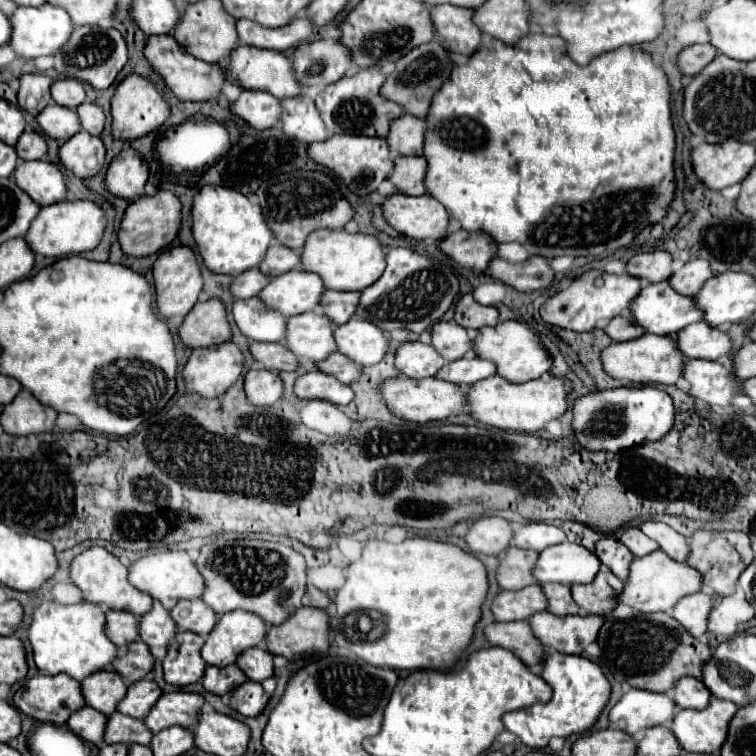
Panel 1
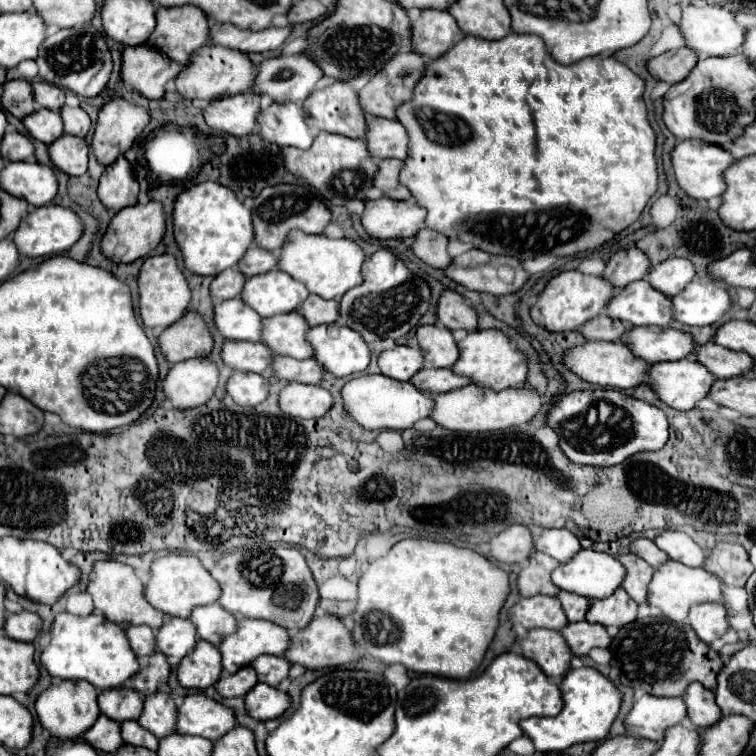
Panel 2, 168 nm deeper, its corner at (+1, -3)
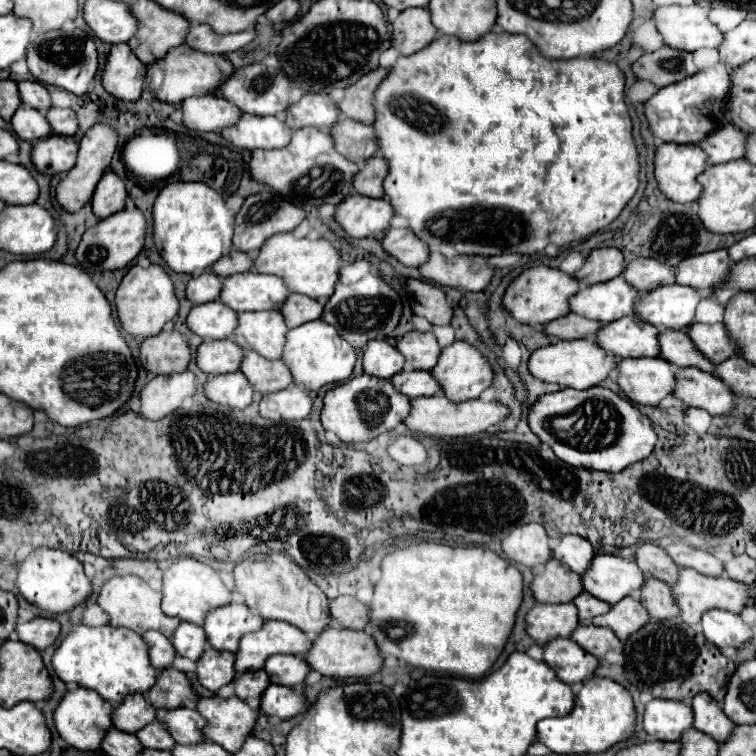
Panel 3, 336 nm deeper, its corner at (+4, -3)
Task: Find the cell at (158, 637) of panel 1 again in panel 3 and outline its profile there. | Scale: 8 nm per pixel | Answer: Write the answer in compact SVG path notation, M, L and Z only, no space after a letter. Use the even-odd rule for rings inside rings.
M180 622L172 636L172 644L180 656L186 656L190 660L198 660L206 648L206 632L190 622Z

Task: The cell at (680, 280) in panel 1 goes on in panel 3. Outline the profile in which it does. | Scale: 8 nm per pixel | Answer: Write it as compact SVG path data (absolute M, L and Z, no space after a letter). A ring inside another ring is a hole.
M636 258L626 264L622 278L638 292L650 292L662 284L674 284L674 270L652 258Z

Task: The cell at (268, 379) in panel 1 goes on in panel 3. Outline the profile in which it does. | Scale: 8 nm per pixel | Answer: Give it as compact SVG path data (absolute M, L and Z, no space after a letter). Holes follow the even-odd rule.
M242 372L220 374L204 382L204 396L226 408L246 408L252 402L252 388Z

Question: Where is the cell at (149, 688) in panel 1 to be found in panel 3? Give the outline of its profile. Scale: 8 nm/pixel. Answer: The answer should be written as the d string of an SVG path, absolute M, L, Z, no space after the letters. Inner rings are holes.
M192 708L158 710L156 718L168 726L168 732L176 740L176 744L190 746L206 740L202 736L202 730L206 728L206 720L202 720L202 716Z

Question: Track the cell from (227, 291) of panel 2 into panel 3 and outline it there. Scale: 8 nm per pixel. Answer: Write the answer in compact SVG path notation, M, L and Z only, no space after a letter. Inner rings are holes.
M204 272L198 278L190 278L186 284L186 298L192 304L206 304L218 300L218 290L222 288L222 278L212 272Z

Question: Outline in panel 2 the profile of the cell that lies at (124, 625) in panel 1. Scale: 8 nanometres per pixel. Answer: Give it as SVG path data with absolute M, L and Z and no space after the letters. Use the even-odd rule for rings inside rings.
M129 626L125 628L127 640L131 644L131 650L135 652L137 658L149 656L149 652L155 652L155 640L153 640L153 630L149 626Z

